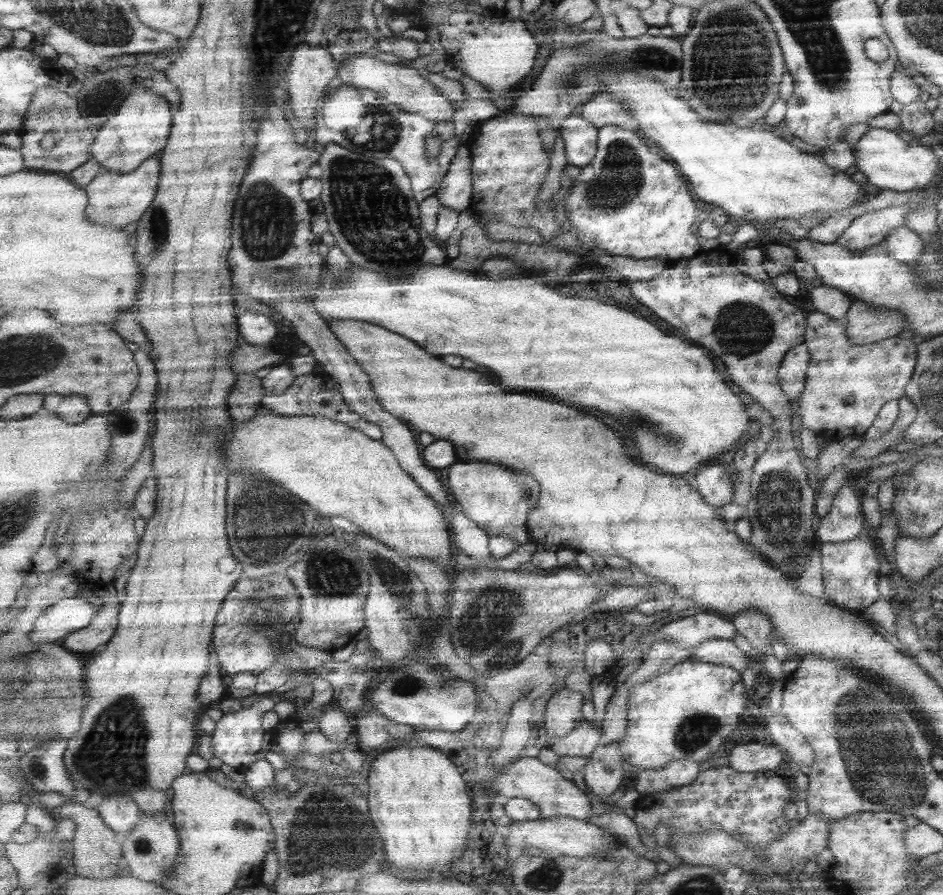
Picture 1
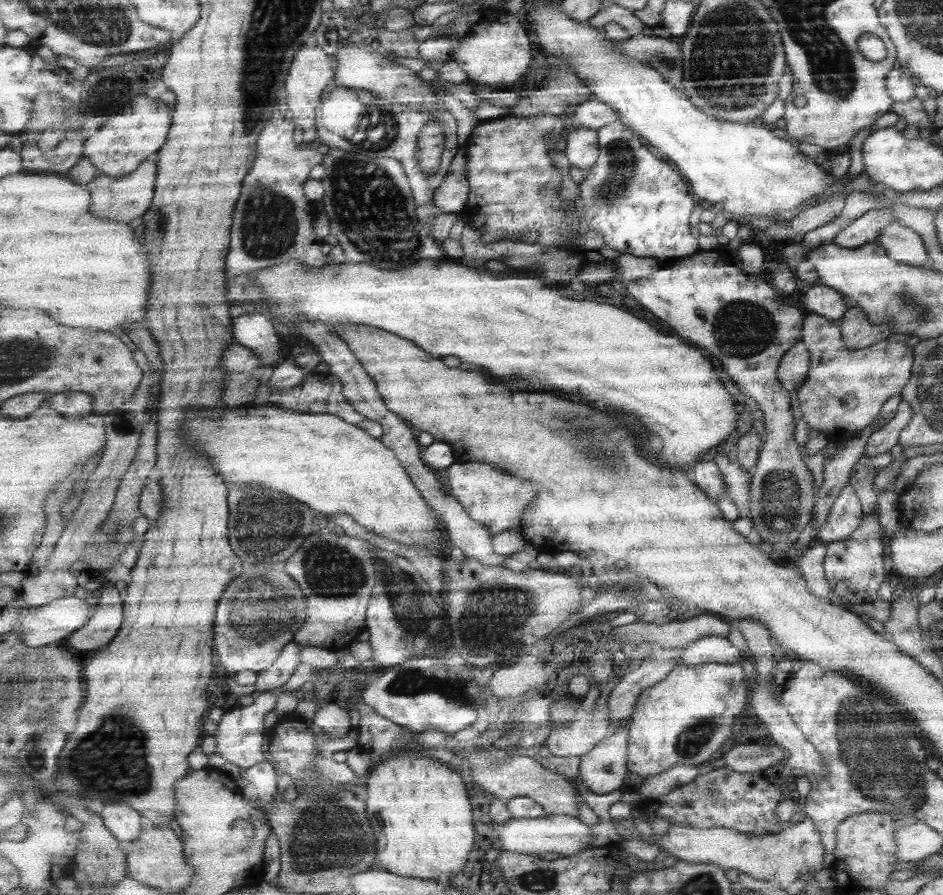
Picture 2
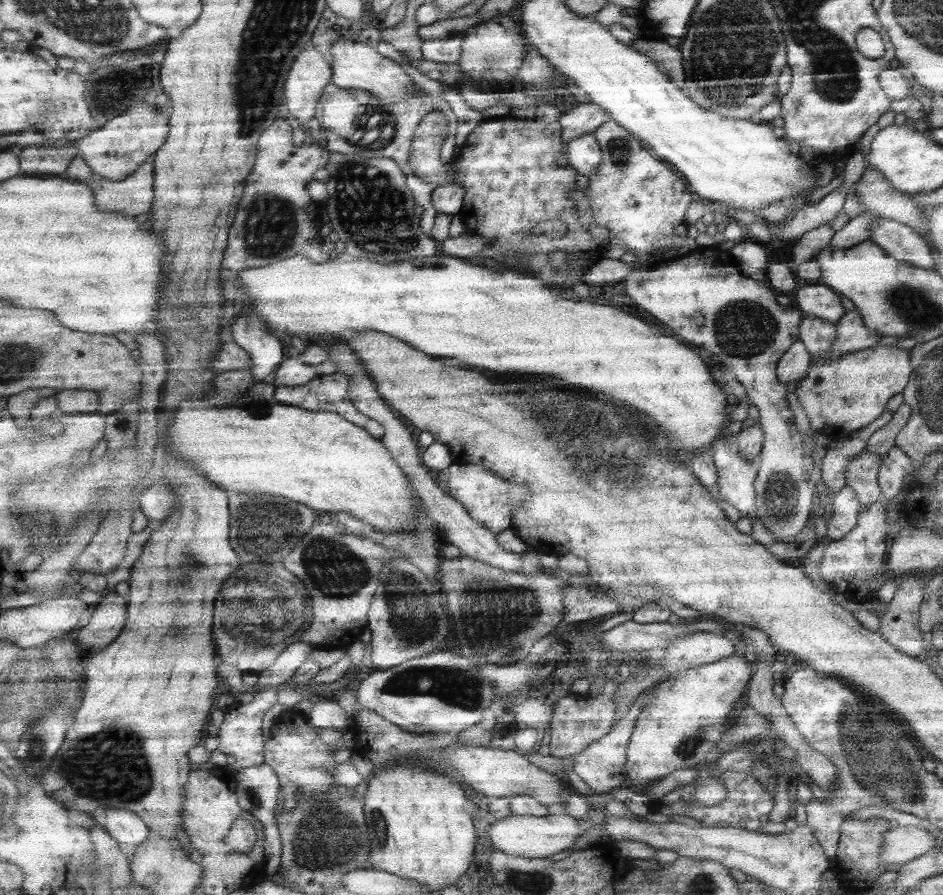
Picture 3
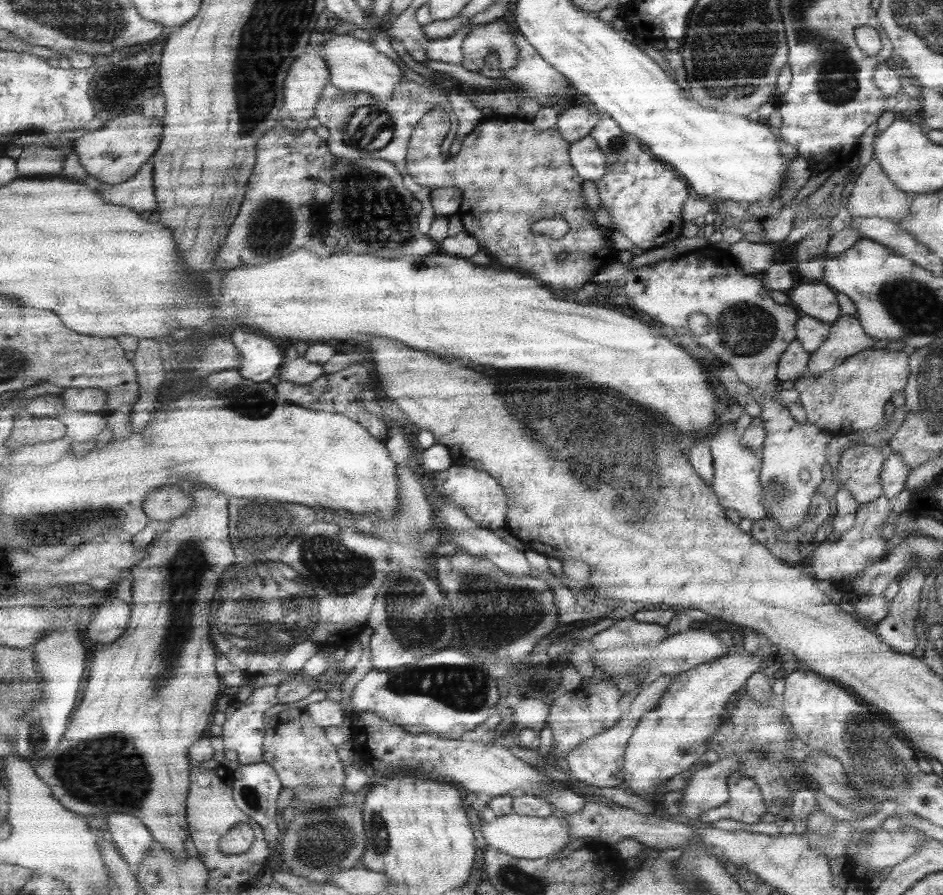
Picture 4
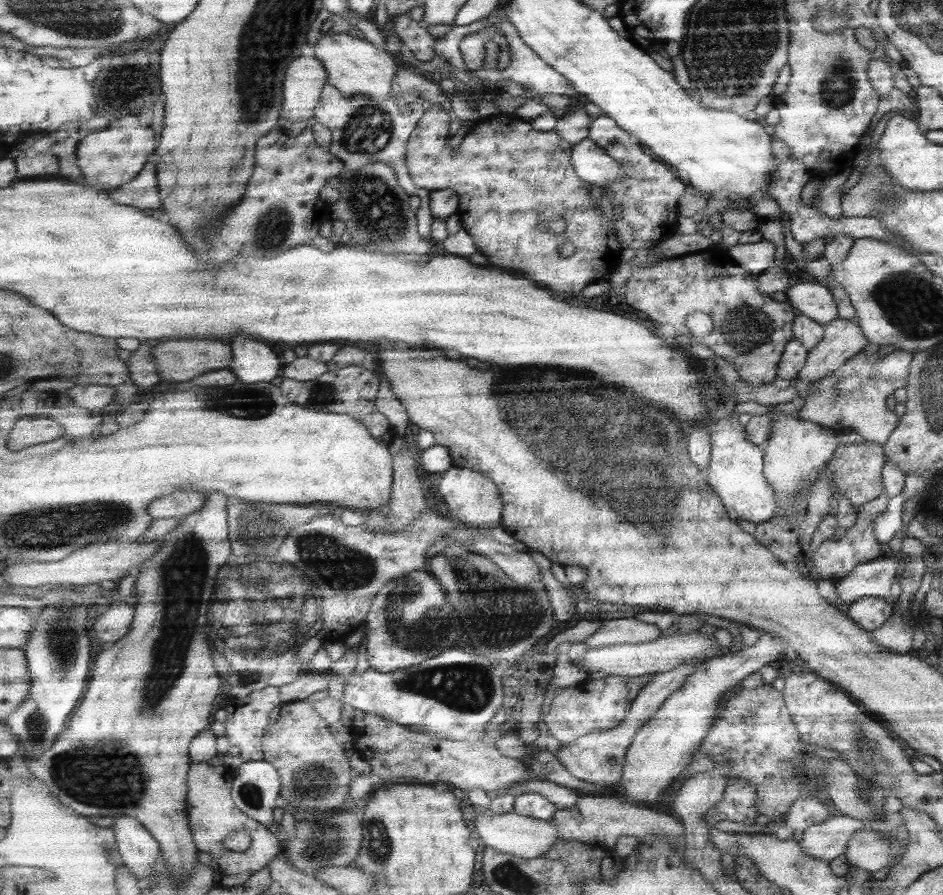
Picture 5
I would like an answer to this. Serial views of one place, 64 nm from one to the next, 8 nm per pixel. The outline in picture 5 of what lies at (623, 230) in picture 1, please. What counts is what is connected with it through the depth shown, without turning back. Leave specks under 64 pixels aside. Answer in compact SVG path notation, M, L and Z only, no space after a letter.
M599 116L591 124L589 138L597 142L601 148L609 152L609 156L617 158L617 162L623 162L629 168L629 178L625 182L619 182L615 186L609 186L605 196L623 210L623 220L631 222L633 230L637 232L637 240L643 242L665 242L677 234L677 222L679 222L679 198L685 194L685 184L667 168L667 164L657 162L657 156L649 156L645 152L645 146L633 146L631 134L619 126L615 118Z

